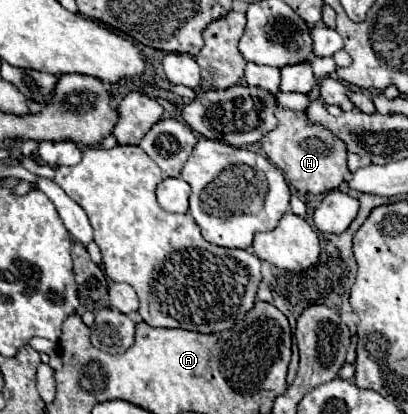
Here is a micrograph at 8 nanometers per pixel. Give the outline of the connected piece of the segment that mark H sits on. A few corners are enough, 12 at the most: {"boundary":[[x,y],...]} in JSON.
{"boundary":[[274,112],[262,152],[298,192],[348,178],[346,146],[304,112]]}

